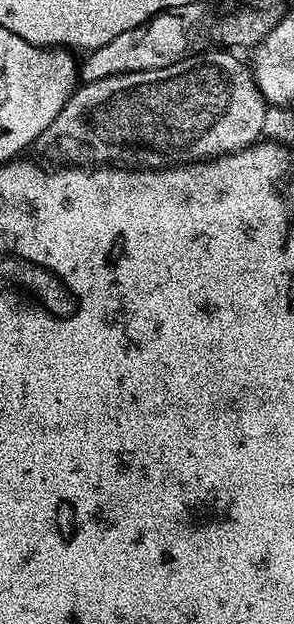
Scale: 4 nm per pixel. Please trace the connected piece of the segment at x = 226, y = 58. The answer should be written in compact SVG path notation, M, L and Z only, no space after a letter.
M229 49L221 51L205 51L202 55L190 54L177 60L163 69L147 69L137 73L119 73L111 77L103 77L103 81L81 83L69 96L69 100L59 109L59 117L51 121L51 125L41 134L40 146L45 146L45 155L49 159L57 159L61 165L124 165L130 169L160 169L162 167L176 167L182 163L200 163L206 159L216 159L219 155L230 155L241 151L262 138L265 130L265 112L267 104L253 79L252 70L241 59L236 59L234 52Z

